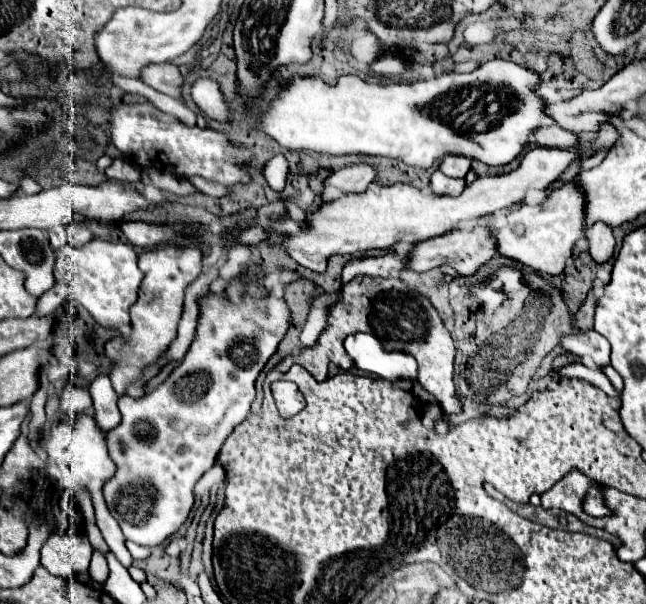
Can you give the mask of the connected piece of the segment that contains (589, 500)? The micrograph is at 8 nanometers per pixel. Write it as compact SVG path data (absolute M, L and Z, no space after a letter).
M590 489L590 493L586 494L586 497L583 500L583 509L586 512L600 512L598 515L608 515L608 507L606 507L600 491L596 489Z

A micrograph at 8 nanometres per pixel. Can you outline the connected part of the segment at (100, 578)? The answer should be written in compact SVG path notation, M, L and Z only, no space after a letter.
M94 551L94 559L90 563L90 569L88 569L90 577L96 579L98 583L104 583L108 579L108 563L106 563L106 557L98 551Z

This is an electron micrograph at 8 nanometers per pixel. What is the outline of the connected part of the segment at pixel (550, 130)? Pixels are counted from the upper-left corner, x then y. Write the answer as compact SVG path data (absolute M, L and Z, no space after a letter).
M558 125L554 127L546 127L546 129L538 129L534 133L538 145L542 147L554 147L554 149L574 149L580 145L580 139L576 133L572 131L566 131Z

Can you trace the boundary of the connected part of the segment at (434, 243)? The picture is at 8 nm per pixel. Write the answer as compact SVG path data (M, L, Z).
M484 225L474 227L472 231L448 231L444 235L414 243L406 255L404 267L410 271L430 271L434 267L442 267L442 265L450 265L454 267L458 273L462 275L474 275L484 263L488 263L492 257L496 255L494 251L494 237L488 233L488 229Z

